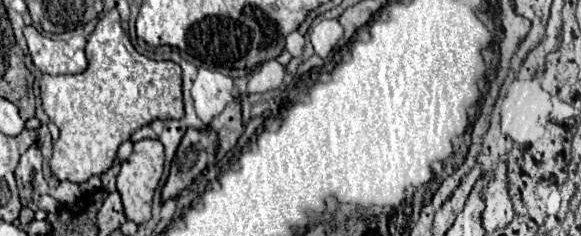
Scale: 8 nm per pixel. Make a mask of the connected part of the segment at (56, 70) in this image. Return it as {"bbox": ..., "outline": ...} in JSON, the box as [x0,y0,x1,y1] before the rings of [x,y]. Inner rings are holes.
{"bbox":[24,27,88,75],"outline":[[[34,27],[24,29],[28,49],[34,65],[48,75],[76,75],[88,67],[85,47],[88,37],[81,33],[80,27],[64,33],[64,41],[56,41],[49,35],[40,35]],[[71,39],[74,53],[66,53],[66,43]]]}

